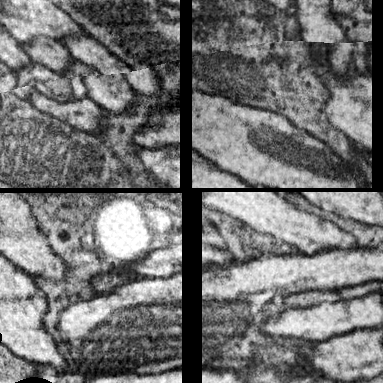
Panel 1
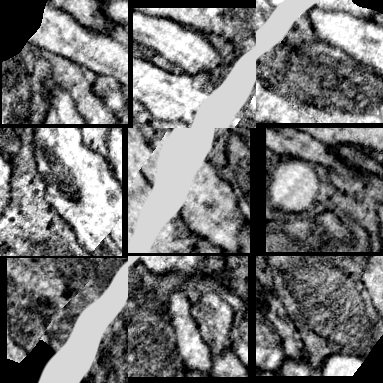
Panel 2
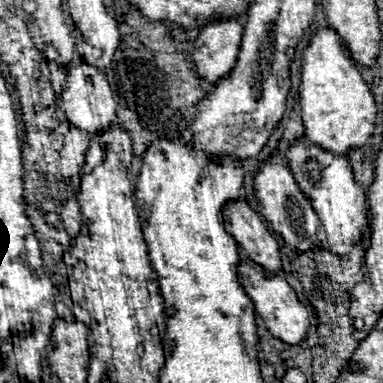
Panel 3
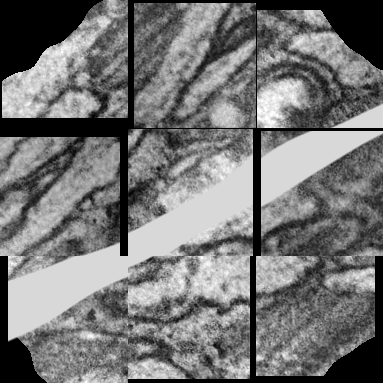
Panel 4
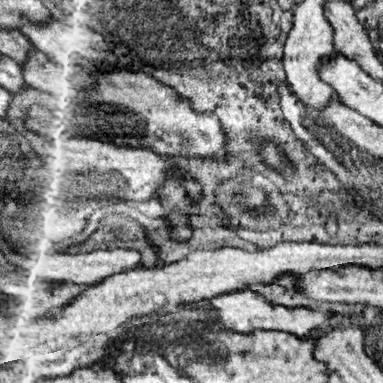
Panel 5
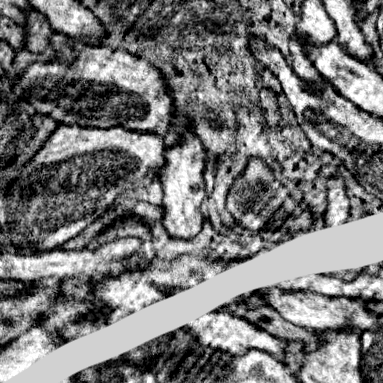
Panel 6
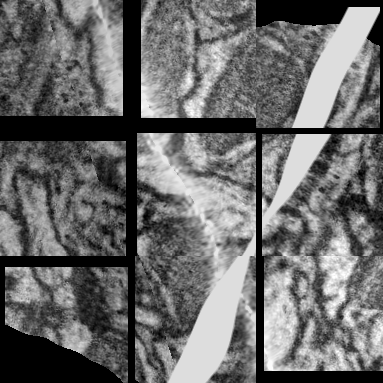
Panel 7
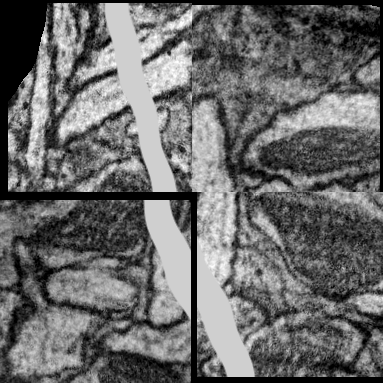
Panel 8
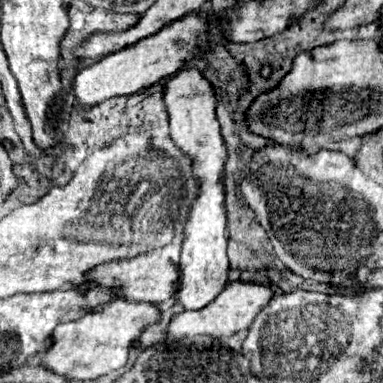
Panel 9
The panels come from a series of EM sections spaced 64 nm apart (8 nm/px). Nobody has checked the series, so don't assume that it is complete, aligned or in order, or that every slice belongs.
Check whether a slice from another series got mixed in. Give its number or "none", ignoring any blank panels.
3

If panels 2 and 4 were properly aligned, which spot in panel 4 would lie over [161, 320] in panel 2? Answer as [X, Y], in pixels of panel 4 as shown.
[328, 298]

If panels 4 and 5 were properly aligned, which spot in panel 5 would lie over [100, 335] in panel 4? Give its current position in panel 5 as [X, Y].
[339, 173]

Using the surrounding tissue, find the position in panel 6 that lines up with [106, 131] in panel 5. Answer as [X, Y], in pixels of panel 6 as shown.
[111, 115]

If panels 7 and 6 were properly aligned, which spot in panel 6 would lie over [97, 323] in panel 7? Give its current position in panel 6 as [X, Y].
[347, 145]

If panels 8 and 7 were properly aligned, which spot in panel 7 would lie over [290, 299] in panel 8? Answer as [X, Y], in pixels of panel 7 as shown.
[339, 160]

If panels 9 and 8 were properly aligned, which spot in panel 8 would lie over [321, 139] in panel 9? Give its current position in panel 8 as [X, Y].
[331, 176]

